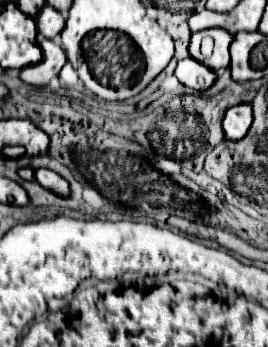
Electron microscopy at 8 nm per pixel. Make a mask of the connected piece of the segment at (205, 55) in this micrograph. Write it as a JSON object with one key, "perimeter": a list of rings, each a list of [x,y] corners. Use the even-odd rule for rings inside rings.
{"perimeter":[[[210,28],[202,32],[194,32],[190,38],[190,56],[200,64],[220,70],[230,65],[229,48],[234,36],[226,32],[226,28]]]}

